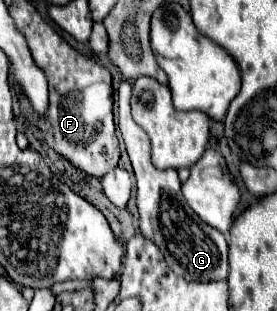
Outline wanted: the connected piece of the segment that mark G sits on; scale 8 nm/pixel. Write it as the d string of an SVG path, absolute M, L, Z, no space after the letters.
M122 81L118 89L118 127L130 155L130 163L136 175L138 185L138 211L140 211L140 229L146 239L150 239L166 257L168 265L176 275L188 281L224 281L228 279L228 243L224 235L204 223L182 195L182 181L176 169L160 171L150 163L150 139L134 123L130 111L132 85Z

